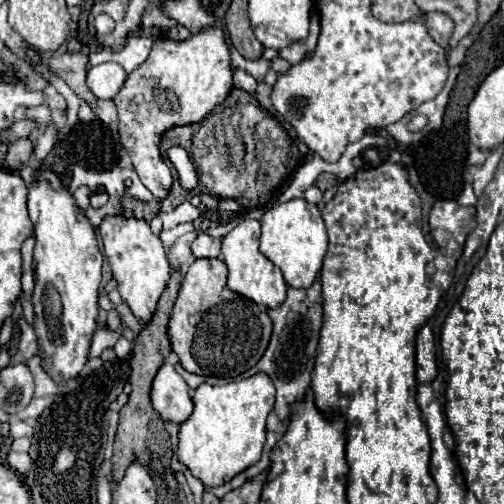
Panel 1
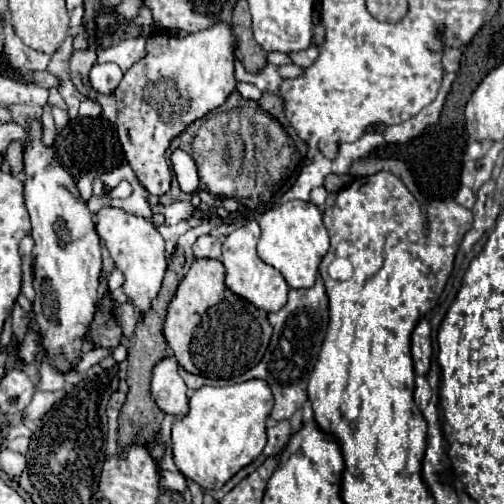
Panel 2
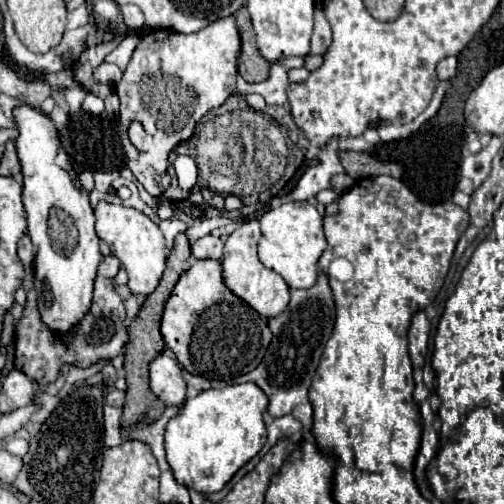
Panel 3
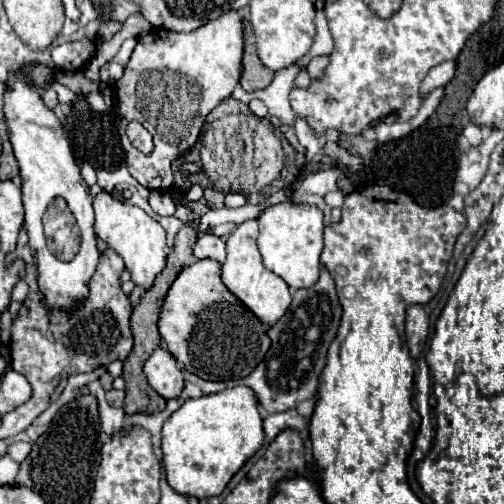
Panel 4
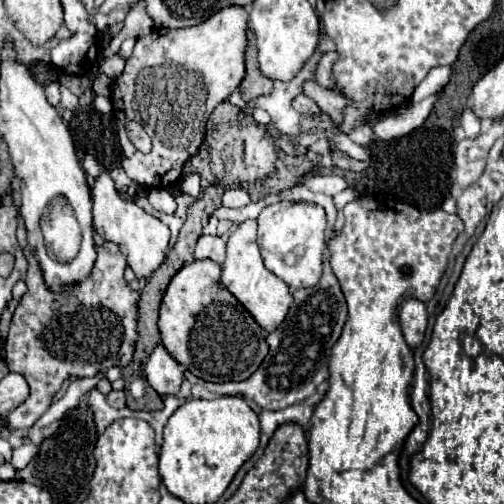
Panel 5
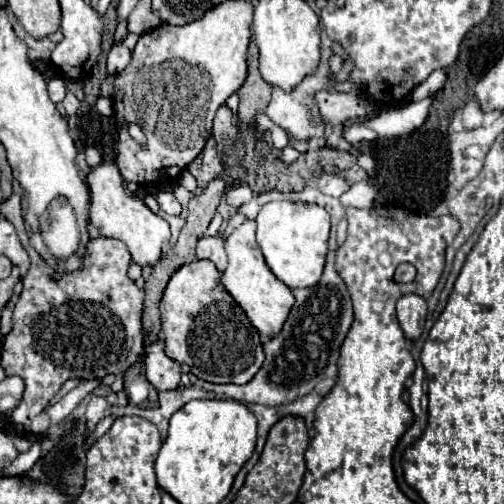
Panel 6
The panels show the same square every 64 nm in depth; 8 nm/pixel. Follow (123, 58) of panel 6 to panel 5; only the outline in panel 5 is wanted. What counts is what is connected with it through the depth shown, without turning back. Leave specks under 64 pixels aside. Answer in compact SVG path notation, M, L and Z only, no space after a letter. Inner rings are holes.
M118 54L112 56L112 58L106 58L106 60L102 62L102 66L100 66L100 72L106 74L108 78L112 78L112 80L116 80L122 70L124 70L124 60L122 60Z

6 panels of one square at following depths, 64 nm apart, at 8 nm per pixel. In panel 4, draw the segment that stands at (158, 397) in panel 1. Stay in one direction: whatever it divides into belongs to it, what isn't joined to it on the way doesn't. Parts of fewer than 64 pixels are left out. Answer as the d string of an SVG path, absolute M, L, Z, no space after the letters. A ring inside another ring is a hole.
M158 348L146 364L146 376L150 386L164 398L172 400L182 394L184 388L184 376L182 370L178 368L178 362L174 356L162 348Z

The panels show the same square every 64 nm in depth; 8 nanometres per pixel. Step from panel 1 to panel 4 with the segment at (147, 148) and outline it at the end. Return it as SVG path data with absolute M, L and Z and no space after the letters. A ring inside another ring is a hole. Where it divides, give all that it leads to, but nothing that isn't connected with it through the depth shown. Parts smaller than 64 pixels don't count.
M226 12L224 16L218 16L216 20L210 20L202 28L188 34L168 32L164 28L152 28L146 36L138 38L138 44L130 56L130 62L124 68L124 76L114 84L118 114L120 114L118 134L126 152L128 170L138 180L138 184L142 184L148 190L168 190L172 186L174 176L170 170L170 162L180 158L186 150L190 150L196 144L200 128L208 112L214 110L222 100L232 96L232 90L240 80L242 50L244 50L242 18L238 12ZM134 121L142 124L152 135L154 148L150 154L142 154L140 150L134 150L134 146L126 138L128 125Z

